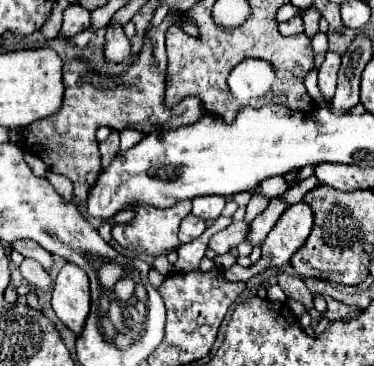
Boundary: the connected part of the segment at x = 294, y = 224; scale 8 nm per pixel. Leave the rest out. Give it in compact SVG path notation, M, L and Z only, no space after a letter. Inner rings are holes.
M305 201L291 205L279 217L279 221L269 231L269 235L265 237L265 241L261 245L261 249L263 249L261 259L255 265L251 265L249 269L239 269L237 265L233 265L231 269L225 271L225 279L227 281L247 281L249 277L261 273L269 265L271 267L285 265L293 257L293 253L305 243L305 239L311 233L311 227L313 227L311 207Z

